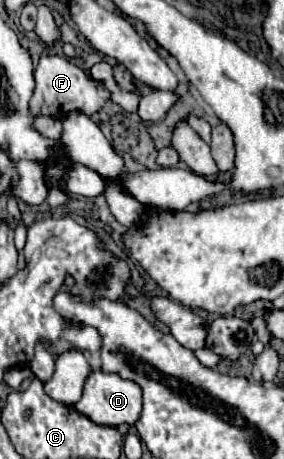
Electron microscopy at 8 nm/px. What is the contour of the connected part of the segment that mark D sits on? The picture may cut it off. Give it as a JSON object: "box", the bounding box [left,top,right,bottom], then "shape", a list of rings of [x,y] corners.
{"box":[74,369,142,427],"shape":[[[94,369],[88,375],[82,399],[74,407],[98,425],[112,425],[112,427],[118,427],[122,423],[134,425],[142,411],[142,389],[140,385],[136,385],[136,381],[122,379],[118,373],[104,373],[102,369]]]}

